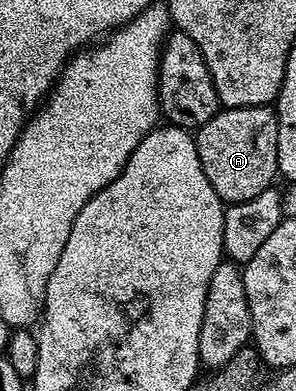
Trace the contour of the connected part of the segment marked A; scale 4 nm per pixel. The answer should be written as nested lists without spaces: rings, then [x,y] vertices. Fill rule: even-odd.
[[[271,106],[221,109],[195,132],[194,138],[198,161],[202,161],[210,185],[225,204],[250,201],[250,197],[258,197],[273,186],[272,178],[278,175],[278,121]]]

